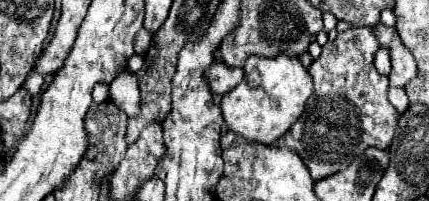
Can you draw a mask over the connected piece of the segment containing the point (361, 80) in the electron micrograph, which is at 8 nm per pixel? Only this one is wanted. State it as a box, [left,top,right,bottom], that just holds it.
[283,27,399,181]

